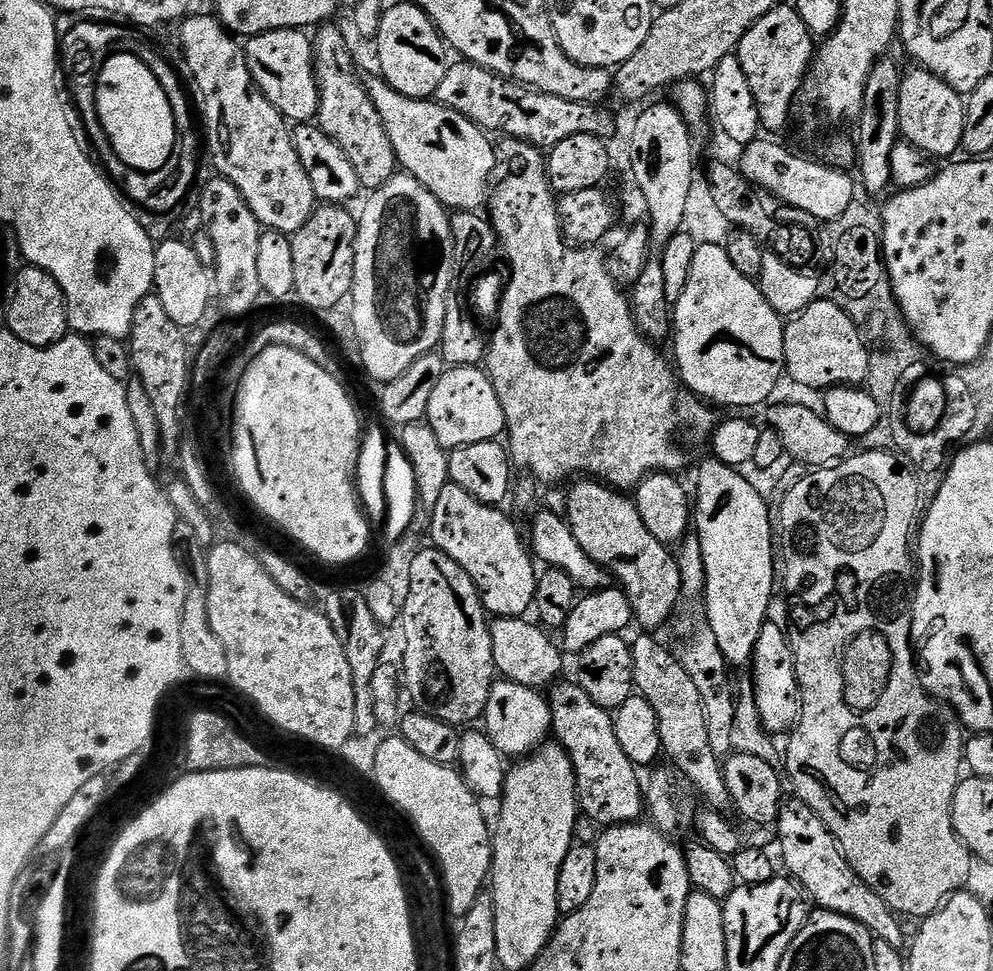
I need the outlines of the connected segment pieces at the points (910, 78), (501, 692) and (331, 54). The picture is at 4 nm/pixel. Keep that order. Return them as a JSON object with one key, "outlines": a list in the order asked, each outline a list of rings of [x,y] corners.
{"outlines":[[[[912,66],[912,69],[909,72],[905,71],[900,78],[898,118],[901,137],[905,141],[908,139],[918,151],[947,161],[952,158],[947,156],[961,151],[965,103],[965,97],[961,93],[955,92],[933,72],[928,72],[919,66]]],[[[501,679],[493,683],[488,695],[482,717],[482,728],[488,733],[490,742],[494,742],[494,746],[504,757],[523,758],[549,739],[552,732],[549,701],[535,688],[527,688],[510,680]]],[[[332,26],[321,27],[315,33],[317,36],[314,36],[316,85],[320,91],[318,127],[346,154],[350,166],[360,179],[361,189],[375,190],[397,175],[396,155],[369,93],[356,81],[356,68],[352,65],[352,56],[348,53],[347,46],[344,45],[343,34],[336,28],[328,27]]]]}

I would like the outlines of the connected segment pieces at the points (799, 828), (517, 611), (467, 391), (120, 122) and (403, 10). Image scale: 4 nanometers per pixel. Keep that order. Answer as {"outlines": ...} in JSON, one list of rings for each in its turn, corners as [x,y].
{"outlines":[[[[801,800],[790,802],[781,805],[774,822],[776,836],[780,839],[780,856],[788,867],[787,875],[807,893],[810,900],[812,895],[813,905],[816,903],[816,906],[826,912],[842,914],[867,928],[876,940],[890,942],[890,946],[903,949],[906,938],[904,942],[904,932],[899,924],[901,921],[894,918],[884,903],[849,869],[844,853],[840,851],[836,840],[821,819]]],[[[446,487],[442,498],[430,509],[431,543],[464,571],[480,593],[480,603],[489,617],[524,618],[536,598],[538,572],[532,569],[533,557],[520,542],[515,526],[500,511],[499,507],[479,504],[461,488]]],[[[480,366],[451,367],[444,371],[438,386],[434,386],[434,394],[430,394],[426,423],[445,450],[463,450],[478,444],[496,442],[506,432],[502,404],[498,402],[498,394],[487,371]]],[[[113,54],[100,65],[94,116],[95,112],[125,169],[149,173],[166,166],[178,141],[175,118],[164,85],[157,82],[156,75],[139,56]]],[[[411,2],[396,4],[393,8],[385,7],[382,26],[378,26],[378,34],[374,38],[375,44],[376,60],[380,63],[379,75],[384,83],[411,100],[435,97],[438,82],[446,78],[450,64],[449,61],[444,61],[444,37],[423,9]]]]}

